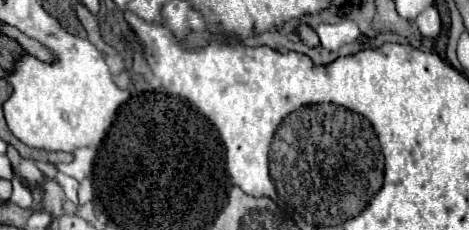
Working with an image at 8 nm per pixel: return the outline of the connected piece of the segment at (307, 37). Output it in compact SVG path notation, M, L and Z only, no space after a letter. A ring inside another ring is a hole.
M298 24L296 34L300 36L300 40L302 40L306 46L318 46L318 44L320 44L316 32L314 32L310 26L306 26L306 24Z

